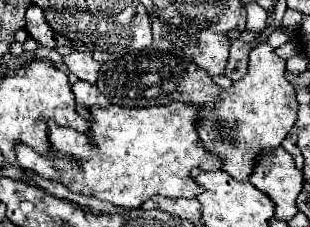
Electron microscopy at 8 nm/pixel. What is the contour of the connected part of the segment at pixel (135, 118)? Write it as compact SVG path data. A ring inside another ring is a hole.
M171 102L149 108L93 106L91 116L91 140L71 128L61 128L49 122L51 146L61 156L45 158L31 152L29 146L17 146L19 166L39 176L57 180L71 192L89 194L125 208L139 208L155 194L169 198L197 198L201 194L201 186L191 176L191 170L221 170L223 166L223 160L205 150L199 140L199 106L187 102ZM77 160L81 160L81 164L77 164Z

